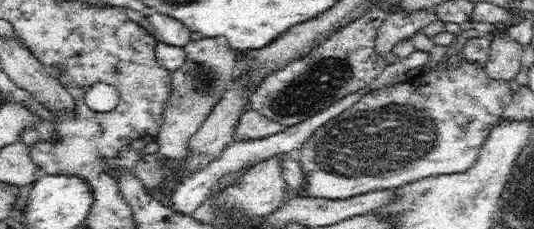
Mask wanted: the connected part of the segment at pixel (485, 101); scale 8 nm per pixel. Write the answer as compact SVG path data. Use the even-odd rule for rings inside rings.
M463 58L461 66L458 68L450 67L448 64L443 69L438 69L437 65L431 69L424 68L422 74L413 79L386 85L381 89L370 91L360 98L358 102L355 102L348 108L348 110L332 118L332 120L326 122L324 126L320 126L320 128L308 138L304 147L301 148L302 156L300 156L299 163L302 165L304 173L306 173L306 189L308 189L306 193L308 193L308 197L340 200L354 197L358 194L367 194L368 192L376 190L396 190L402 188L402 186L406 186L406 184L410 184L410 182L418 182L418 180L422 180L422 178L430 178L440 174L457 175L460 172L466 172L466 170L472 168L474 163L477 162L478 154L480 154L480 150L482 150L486 138L488 138L491 129L499 124L506 106L508 106L512 100L513 94L508 81L490 78L486 74L484 66L478 66L475 62L470 64L465 58Z

